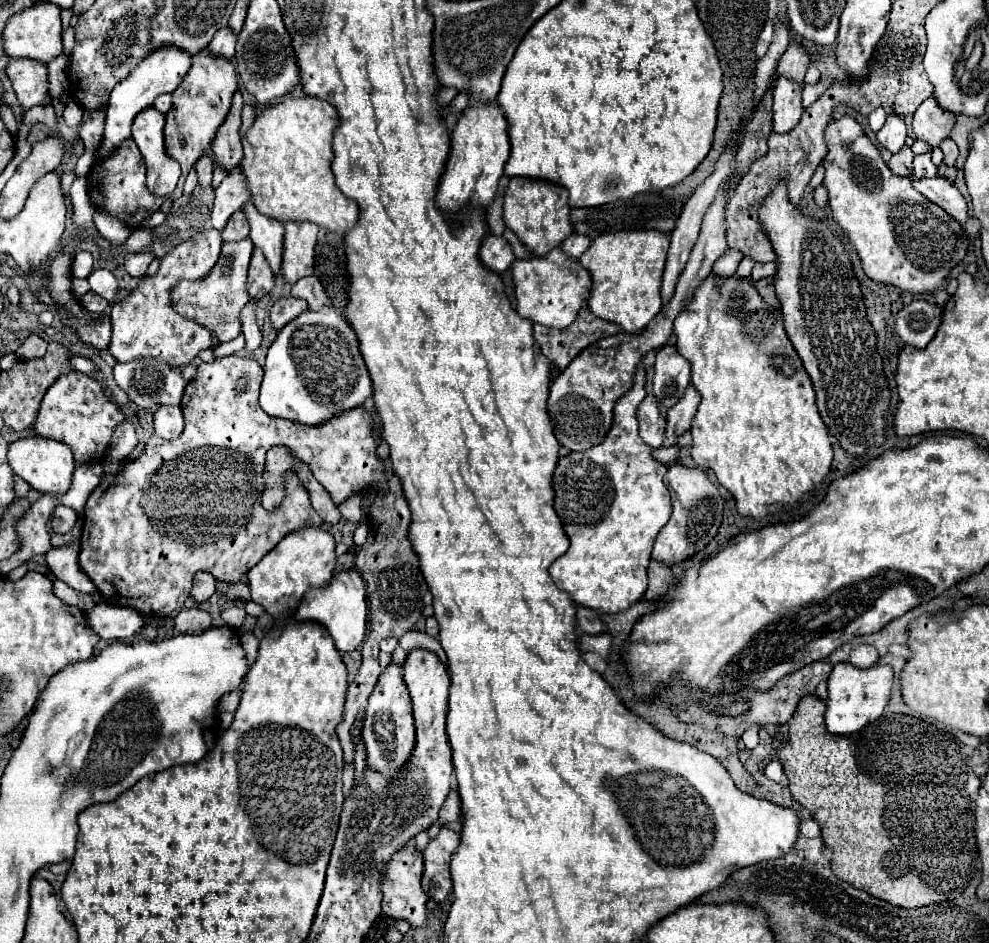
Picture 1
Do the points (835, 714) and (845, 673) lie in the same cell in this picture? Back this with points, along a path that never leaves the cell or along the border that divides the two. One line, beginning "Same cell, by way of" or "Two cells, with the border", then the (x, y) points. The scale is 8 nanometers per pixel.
Same cell, by way of (834, 712), (841, 709), (855, 700)

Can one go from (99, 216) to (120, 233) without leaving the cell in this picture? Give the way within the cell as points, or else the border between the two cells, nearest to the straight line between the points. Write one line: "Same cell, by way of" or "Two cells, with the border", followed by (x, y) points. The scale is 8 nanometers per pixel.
Same cell, by way of (107, 229)

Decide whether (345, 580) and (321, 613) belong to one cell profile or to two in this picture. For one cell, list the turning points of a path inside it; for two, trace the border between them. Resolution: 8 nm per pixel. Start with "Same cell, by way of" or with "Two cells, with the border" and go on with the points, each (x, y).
Same cell, by way of (349, 584), (349, 596)

